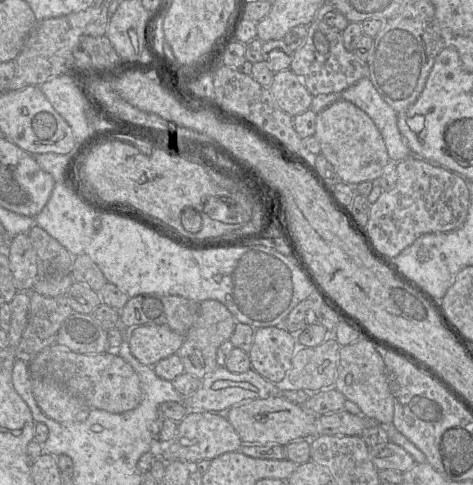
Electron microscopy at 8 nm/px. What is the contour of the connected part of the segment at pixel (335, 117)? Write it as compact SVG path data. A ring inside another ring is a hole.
M340 99L317 114L314 136L321 146L321 153L341 180L352 186L379 179L384 167L391 161L383 137L372 119L345 99Z

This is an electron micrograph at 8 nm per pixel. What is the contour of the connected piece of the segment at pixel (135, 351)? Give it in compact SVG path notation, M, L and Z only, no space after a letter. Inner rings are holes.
M147 324L133 329L129 347L132 355L143 365L153 367L175 353L183 344L181 335L168 326Z

